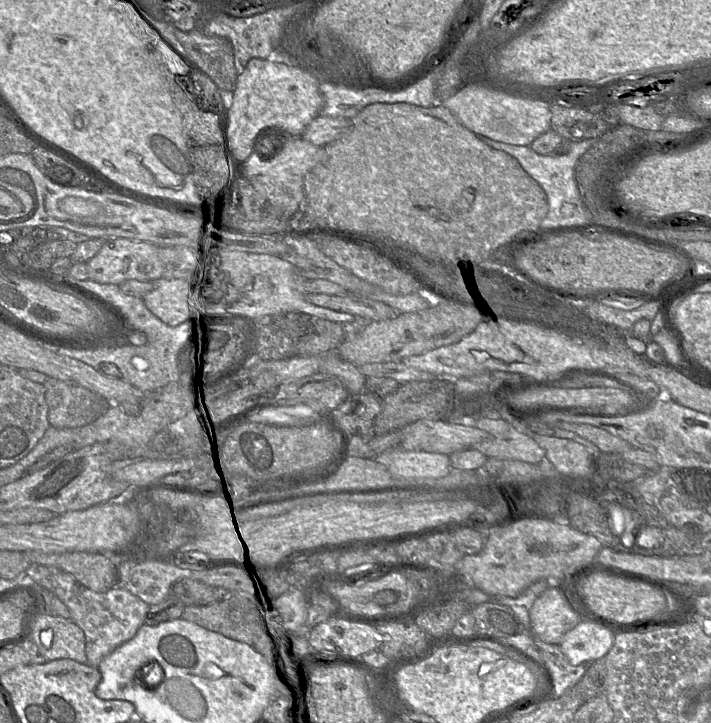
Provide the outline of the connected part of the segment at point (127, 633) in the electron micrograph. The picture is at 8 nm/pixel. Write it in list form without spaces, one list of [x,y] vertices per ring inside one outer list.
[[[31,564],[26,570],[26,581],[53,593],[69,610],[71,620],[84,632],[87,664],[98,667],[101,660],[123,643],[132,639],[144,624],[150,606],[122,586],[102,593],[80,584],[72,575],[54,567]]]

